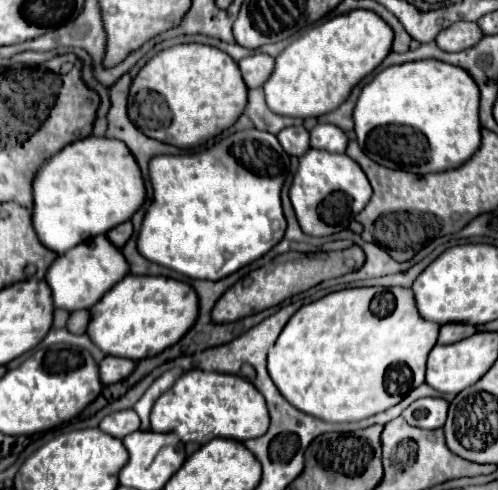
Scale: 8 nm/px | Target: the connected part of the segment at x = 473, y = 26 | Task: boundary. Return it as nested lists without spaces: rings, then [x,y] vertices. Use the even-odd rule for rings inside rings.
[[[456,22],[436,36],[436,44],[444,52],[460,52],[472,48],[482,38],[476,22]]]

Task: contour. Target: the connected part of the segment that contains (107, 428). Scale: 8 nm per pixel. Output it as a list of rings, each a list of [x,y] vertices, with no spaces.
[[[120,410],[114,414],[108,414],[100,422],[100,430],[114,436],[114,438],[124,438],[140,428],[140,418],[134,410]]]

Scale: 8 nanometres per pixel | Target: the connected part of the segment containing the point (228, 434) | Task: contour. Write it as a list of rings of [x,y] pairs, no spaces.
[[[198,368],[184,372],[180,380],[154,402],[150,414],[154,432],[174,432],[182,442],[198,444],[206,444],[212,438],[232,438],[238,442],[258,438],[268,430],[268,422],[264,396],[250,380]]]

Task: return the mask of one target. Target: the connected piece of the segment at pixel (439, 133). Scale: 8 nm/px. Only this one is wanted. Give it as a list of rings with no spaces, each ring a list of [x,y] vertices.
[[[418,60],[400,66],[384,68],[368,82],[354,106],[354,132],[362,152],[386,166],[396,170],[408,170],[412,174],[444,172],[464,164],[480,146],[480,120],[478,120],[480,90],[458,66],[440,60]]]

